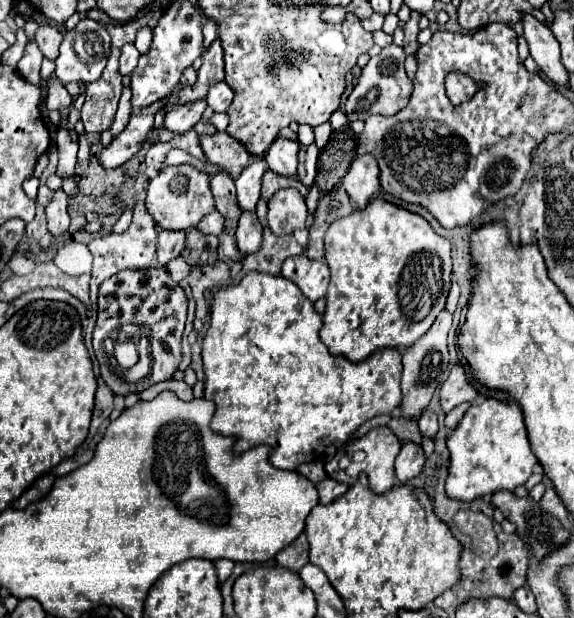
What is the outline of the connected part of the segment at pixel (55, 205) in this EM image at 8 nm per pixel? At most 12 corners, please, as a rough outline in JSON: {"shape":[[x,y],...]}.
{"shape":[[60,188],[46,206],[48,230],[60,236],[70,226],[68,196]]}

